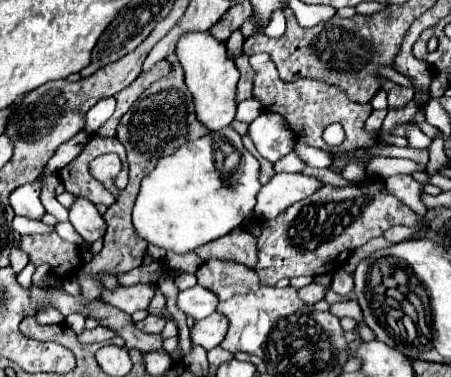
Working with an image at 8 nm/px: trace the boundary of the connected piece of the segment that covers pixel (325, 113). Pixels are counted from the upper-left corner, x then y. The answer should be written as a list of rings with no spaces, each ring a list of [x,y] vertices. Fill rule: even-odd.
[[[253,54],[249,58],[249,62],[251,62],[253,70],[255,70],[255,94],[253,94],[253,98],[263,102],[267,110],[285,116],[289,126],[297,132],[301,142],[305,142],[309,146],[315,146],[315,148],[323,148],[323,150],[327,150],[331,154],[349,154],[349,152],[359,150],[359,148],[371,148],[371,146],[375,146],[379,142],[379,132],[363,130],[367,116],[373,112],[371,104],[351,102],[347,98],[347,94],[341,92],[341,90],[339,90],[339,96],[337,96],[337,86],[331,86],[331,84],[321,82],[321,80],[299,78],[295,82],[283,82],[279,78],[277,68],[275,68],[273,60],[269,58],[269,54]],[[333,122],[343,124],[343,130],[345,130],[345,142],[339,144],[339,146],[329,146],[321,138],[323,130]]]

